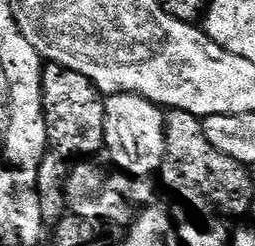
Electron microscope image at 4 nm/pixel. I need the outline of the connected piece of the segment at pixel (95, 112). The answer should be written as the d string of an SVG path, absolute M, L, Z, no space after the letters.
M47 63L43 69L43 105L47 112L50 150L68 161L95 157L105 147L105 96L81 73L65 65Z

